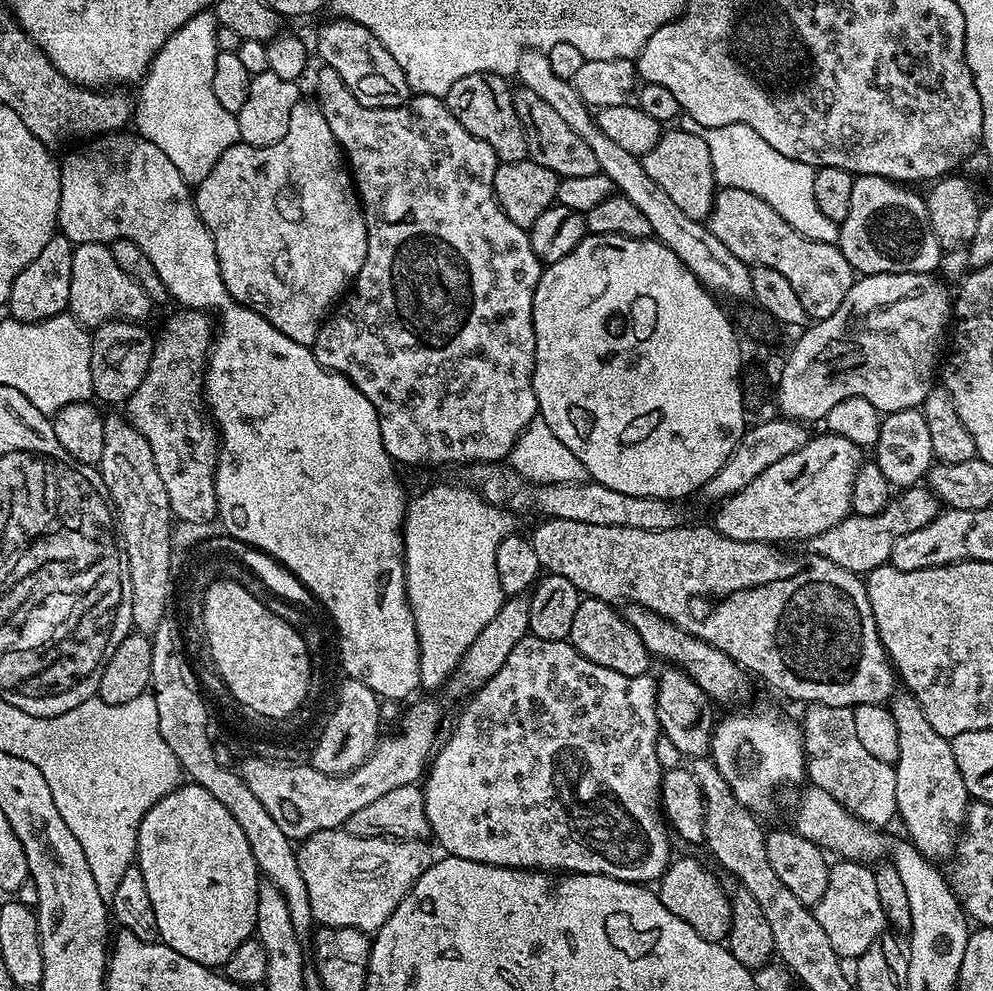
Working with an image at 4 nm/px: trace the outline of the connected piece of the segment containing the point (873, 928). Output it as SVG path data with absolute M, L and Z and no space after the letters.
M841 859L836 863L829 867L826 892L814 906L814 911L818 926L822 926L830 946L834 946L842 958L855 958L862 955L877 938L885 935L886 921L882 902L878 902L875 871L864 862Z

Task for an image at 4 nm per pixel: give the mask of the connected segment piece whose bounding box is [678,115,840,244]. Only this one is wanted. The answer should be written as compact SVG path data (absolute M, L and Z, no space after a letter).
M681 115L679 127L686 132L699 132L710 150L710 162L714 170L714 178L720 188L737 188L750 190L750 194L758 194L762 202L774 206L798 234L810 238L814 242L836 244L840 239L840 226L835 224L822 210L818 210L818 202L814 202L814 174L816 169L806 162L794 162L794 158L786 158L786 154L778 154L770 142L750 130L750 126L731 124L717 128L701 128L694 118Z

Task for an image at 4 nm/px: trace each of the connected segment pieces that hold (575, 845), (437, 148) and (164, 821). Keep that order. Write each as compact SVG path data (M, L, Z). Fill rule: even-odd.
M531 634L524 636L522 642L518 642L518 646L510 650L506 662L502 662L502 670L498 670L494 678L490 678L481 688L476 689L474 695L467 701L469 704L465 706L456 729L449 734L444 749L442 744L435 753L427 769L422 787L427 818L432 826L434 840L444 847L443 851L449 856L466 858L470 862L482 862L490 866L555 870L560 874L585 872L633 882L659 881L674 853L668 845L670 828L662 815L660 800L662 770L658 766L656 743L662 733L656 698L656 681L651 675L627 676L618 674L618 670L606 670L606 666L598 666L598 662L582 658L582 654L578 654L578 650L574 650L574 646L567 640L543 640Z
M327 66L321 67L321 69L321 72L316 76L316 93L314 93L314 96L320 105L322 114L326 114L326 123L330 125L330 130L334 130L334 138L340 143L340 150L344 153L348 161L353 180L356 181L358 199L360 203L364 205L364 221L366 222L366 230L368 231L368 249L366 250L366 262L362 266L360 273L356 276L355 284L352 285L347 295L341 299L335 311L325 320L324 325L318 330L318 338L310 345L312 352L316 356L316 361L318 361L323 368L328 368L332 372L341 372L343 376L348 377L350 383L354 386L358 386L358 390L362 390L362 394L366 394L366 398L370 398L370 402L376 407L376 413L380 419L382 442L386 446L386 450L392 455L393 461L399 462L401 465L403 465L402 463L464 464L463 466L491 464L493 462L503 461L505 458L511 457L512 447L518 442L518 438L523 434L526 425L528 425L531 420L537 419L538 416L536 395L534 394L534 386L532 385L534 362L536 361L536 339L534 338L532 307L534 306L534 290L540 281L542 265L530 246L530 238L525 229L514 226L514 222L508 224L510 218L504 220L506 214L502 209L484 208L484 204L492 204L492 199L496 196L488 196L488 192L484 192L484 188L480 188L480 192L476 192L476 180L480 180L480 184L484 184L484 172L476 172L476 168L484 168L484 164L480 164L480 160L488 160L488 156L495 156L494 150L484 152L484 142L483 144L476 144L478 138L474 137L474 134L470 134L470 130L466 130L466 126L462 126L462 122L458 122L458 118L454 118L454 114L450 114L447 103L445 103L441 97L416 94L409 99L408 103L401 106L401 108L367 108L366 106L362 106L362 102L358 102L358 98L354 98L354 94L350 94L346 82L342 82L342 78L338 78L338 74L334 69ZM476 228L484 228L484 236L488 236L488 244L480 244L480 252L476 252Z
M184 782L179 788L166 794L166 798L152 804L140 823L138 842L136 843L136 860L138 867L142 870L142 878L146 878L146 890L150 894L150 902L154 906L154 918L158 918L159 939L166 946L178 950L178 954L186 954L186 958L215 969L217 966L224 965L230 958L230 954L234 954L234 950L238 950L238 946L242 946L242 942L249 940L255 933L258 890L262 883L262 875L254 862L250 842L246 842L246 834L242 834L242 826L238 826L238 822L234 822L234 814L230 814L230 810L226 810L226 806L222 806L222 802L218 802L218 798L214 798L214 794L210 794L210 790L191 782Z

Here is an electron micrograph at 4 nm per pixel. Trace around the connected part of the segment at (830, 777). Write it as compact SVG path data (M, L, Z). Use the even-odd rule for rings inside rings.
M809 704L803 709L802 731L804 733L804 754L806 757L806 776L815 787L826 790L834 802L838 802L851 816L866 821L873 826L888 826L897 815L896 795L896 769L886 762L878 762L868 751L862 747L862 741L854 727L854 714L852 708L843 704Z

